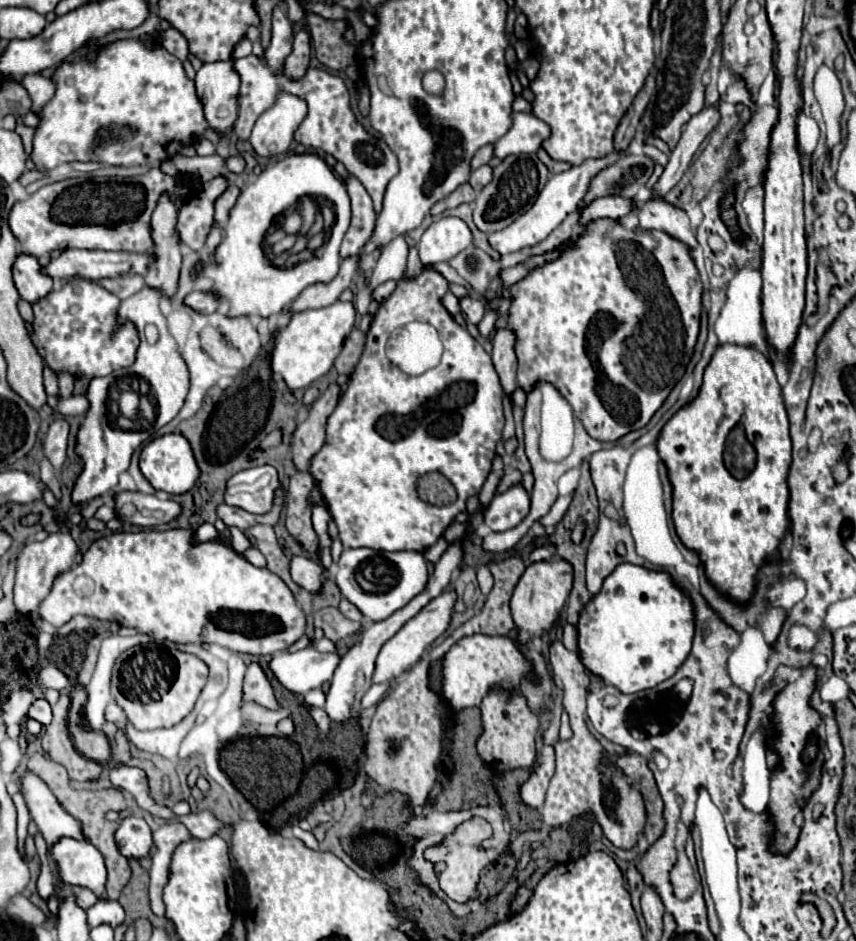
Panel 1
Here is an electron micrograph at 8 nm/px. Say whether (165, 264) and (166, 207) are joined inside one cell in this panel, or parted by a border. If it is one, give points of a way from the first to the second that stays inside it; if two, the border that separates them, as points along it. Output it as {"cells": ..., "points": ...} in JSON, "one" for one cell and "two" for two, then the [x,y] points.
{"cells":"one","points":[[158,236]]}

